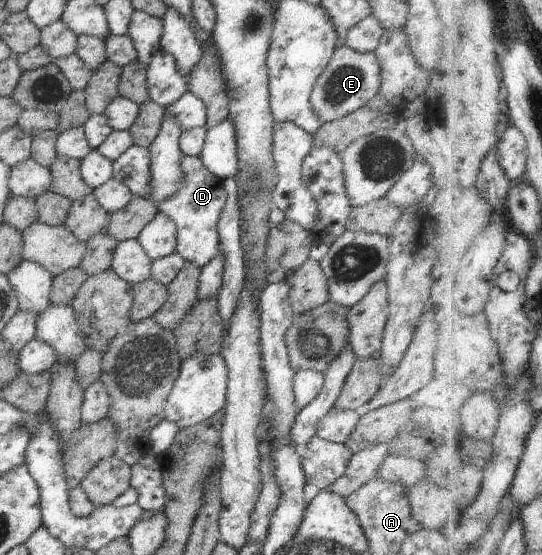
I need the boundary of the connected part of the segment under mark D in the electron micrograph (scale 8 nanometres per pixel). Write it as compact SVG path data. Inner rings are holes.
M182 155L180 166L182 174L184 174L182 188L174 196L170 196L168 200L160 202L160 206L157 207L159 212L164 212L176 224L175 252L185 261L190 261L202 269L210 260L214 260L220 252L217 224L226 204L224 180L210 174L199 156Z

